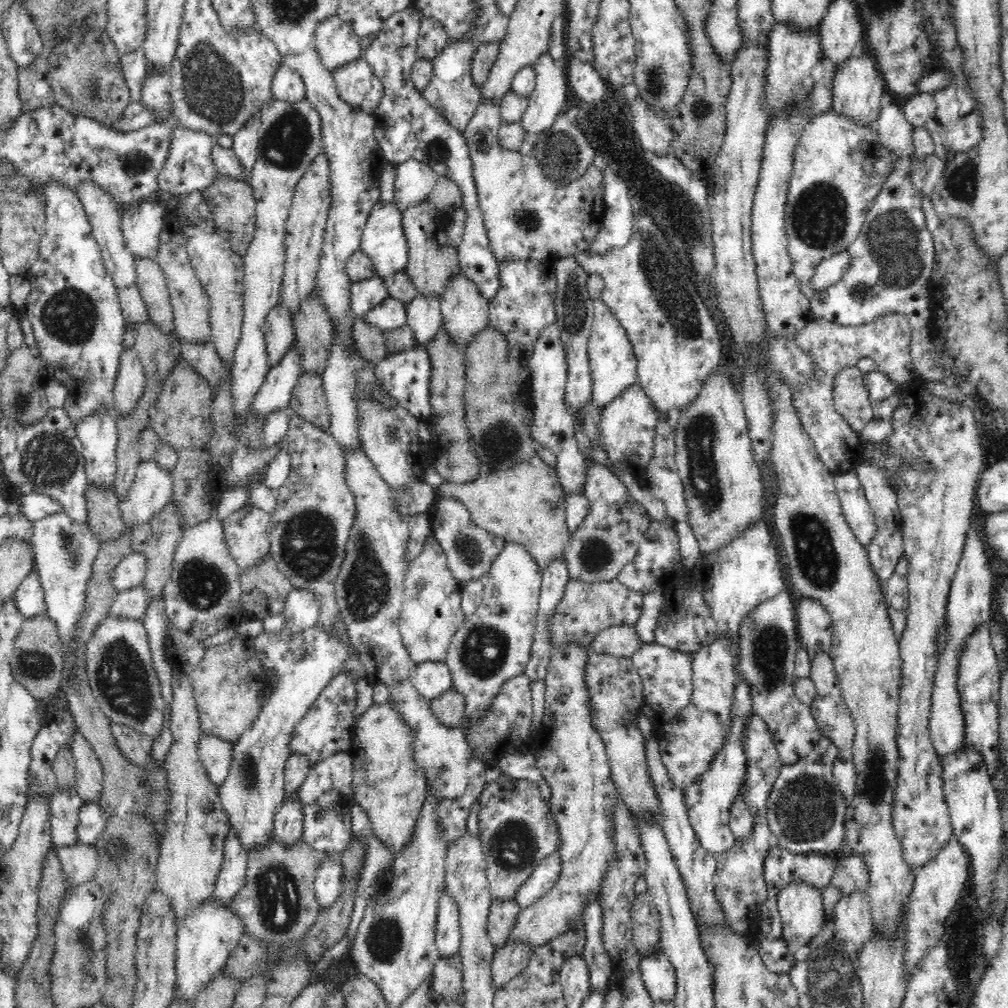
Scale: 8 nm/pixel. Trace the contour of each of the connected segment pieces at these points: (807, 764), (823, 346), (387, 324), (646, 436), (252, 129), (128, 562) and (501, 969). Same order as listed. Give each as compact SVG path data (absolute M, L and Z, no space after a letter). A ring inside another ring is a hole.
M823 736L804 759L793 765L783 765L767 800L767 821L776 844L794 854L828 854L839 848L845 839L844 818L848 802L832 777L836 758L838 747ZM820 756L823 760L819 762Z
M884 314L868 324L844 326L824 318L814 318L795 336L796 345L814 359L812 380L793 393L793 405L804 431L814 442L820 461L834 476L855 470L864 459L862 437L836 412L833 403L833 380L840 370L854 366L860 358L870 357L876 361L877 370L886 373L894 384L924 382L914 370L911 361L912 329L905 314Z
M386 297L380 304L370 309L364 316L366 322L382 332L400 328L407 323L406 304L394 297Z
M634 383L601 410L599 425L601 448L608 454L610 463L619 472L630 472L634 479L641 483L645 482L648 464L654 458L654 436L658 419L652 399L644 393L640 383Z
M252 117L233 137L232 149L244 166L244 173L250 180L251 170L257 157L257 144L259 143L258 130L261 125L261 117Z
M133 550L122 559L112 576L112 583L118 592L142 585L147 572L147 560L142 553Z
M508 943L496 950L492 961L494 990L504 989L527 966L534 947L524 943Z

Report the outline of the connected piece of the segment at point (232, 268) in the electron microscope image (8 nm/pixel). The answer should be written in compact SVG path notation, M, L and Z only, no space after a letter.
M202 191L190 192L187 195L176 196L181 209L178 217L182 221L181 232L186 238L186 251L190 257L190 263L200 279L201 285L209 294L211 302L209 319L211 322L211 341L216 347L222 362L232 366L235 350L241 335L244 314L244 273L243 259L234 250L228 238L219 234L214 226L213 214L208 207L208 201L204 199Z

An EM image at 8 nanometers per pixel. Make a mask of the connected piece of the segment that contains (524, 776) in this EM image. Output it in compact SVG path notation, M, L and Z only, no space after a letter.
M520 750L520 752L504 752L498 758L496 765L504 775L508 775L516 780L535 782L540 787L545 803L550 807L551 790L548 783L544 780L542 771L536 764L534 755L523 752L523 750Z

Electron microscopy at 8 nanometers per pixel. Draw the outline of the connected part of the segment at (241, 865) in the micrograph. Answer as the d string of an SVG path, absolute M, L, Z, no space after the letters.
M230 824L224 841L224 860L217 876L213 896L231 908L232 899L243 889L247 877L247 852Z

